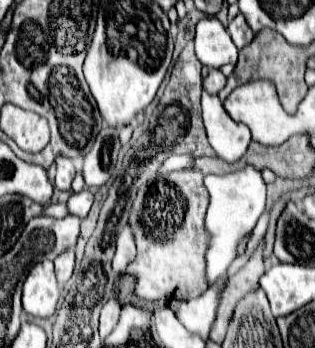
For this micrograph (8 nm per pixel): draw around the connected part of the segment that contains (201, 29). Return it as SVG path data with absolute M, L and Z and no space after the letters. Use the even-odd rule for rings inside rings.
M211 16L197 24L195 54L203 66L221 68L225 64L237 64L237 46L223 24Z

